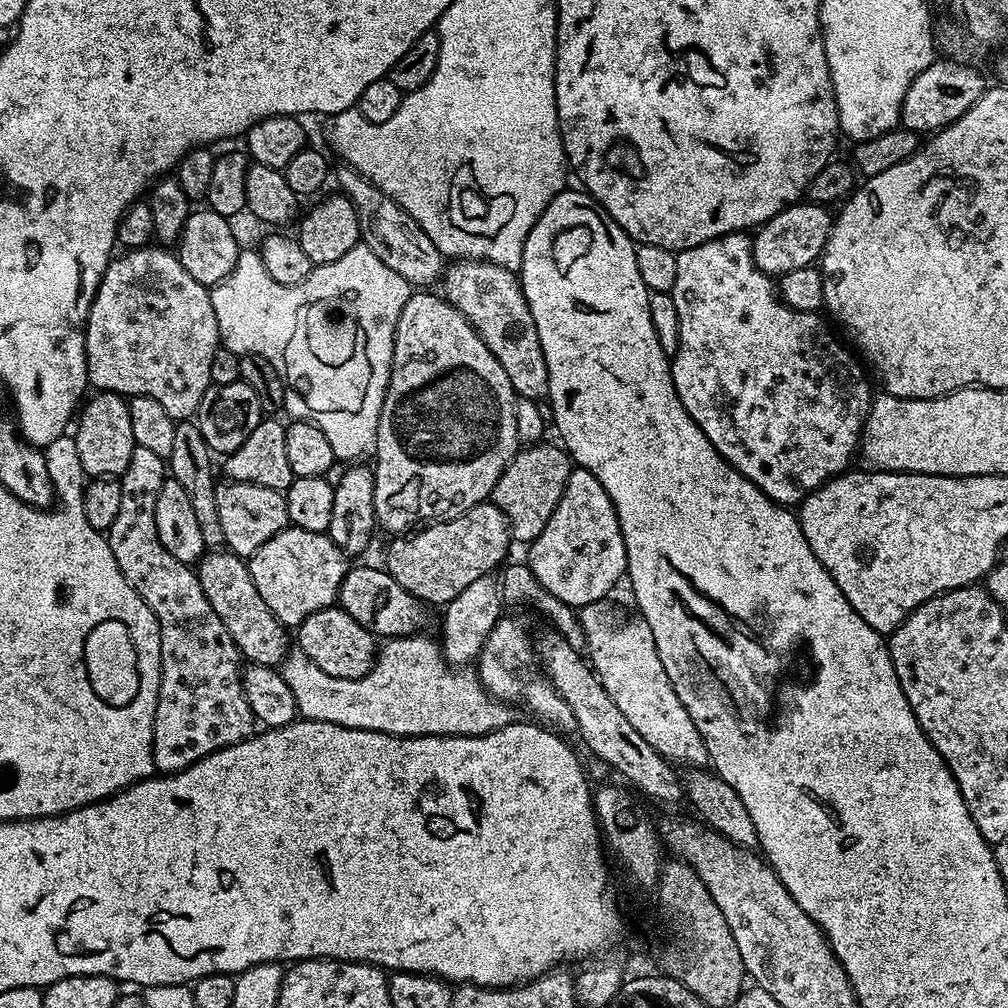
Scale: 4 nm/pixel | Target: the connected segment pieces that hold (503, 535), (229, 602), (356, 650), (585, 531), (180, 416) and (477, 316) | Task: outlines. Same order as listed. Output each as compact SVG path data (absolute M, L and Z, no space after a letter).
M491 502L476 504L461 516L432 522L416 531L393 539L396 541L388 548L386 569L403 590L428 606L448 605L470 582L495 573L505 563L504 555L510 545L506 514L502 514L502 510Z
M208 550L200 557L195 573L200 580L202 594L206 594L206 602L210 602L210 606L214 606L214 614L222 618L222 626L230 630L237 653L249 665L283 664L290 651L289 629L277 620L270 606L262 602L262 594L258 594L258 586L254 586L254 578L250 578L245 557L227 550Z
M340 606L331 608L323 608L314 614L307 616L298 626L297 634L294 640L298 643L299 651L306 654L306 658L310 658L310 662L314 662L314 666L318 666L318 670L326 670L326 674L330 674L334 678L362 678L371 670L373 664L376 663L378 655L378 640L362 625L344 612Z
M573 467L566 490L558 506L554 506L554 514L550 514L550 522L527 545L526 552L526 563L534 578L573 610L604 600L607 592L625 579L628 559L618 514L606 490L602 490L602 482L590 470Z
M149 246L113 255L90 306L84 337L88 383L93 389L117 392L125 398L154 398L154 402L159 402L172 420L179 422L195 417L200 409L202 394L206 394L213 384L210 366L221 342L211 291L186 274L179 255L172 253L171 256L168 252L171 251L164 246Z
M457 259L445 267L442 277L442 295L452 303L474 326L474 330L490 346L490 354L502 362L502 370L506 370L506 378L510 378L512 388L517 397L522 399L543 401L548 394L548 371L546 358L542 354L542 342L538 338L538 326L534 326L534 314L530 314L530 306L524 297L524 287L520 284L519 275L511 268L503 268L489 260Z

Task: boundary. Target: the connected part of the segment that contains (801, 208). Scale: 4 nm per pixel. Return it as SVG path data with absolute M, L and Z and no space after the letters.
M797 202L783 208L774 218L755 229L752 236L752 257L767 276L779 278L782 274L790 274L790 270L811 268L824 254L824 247L830 238L830 230L834 219L833 213L825 205L815 202Z

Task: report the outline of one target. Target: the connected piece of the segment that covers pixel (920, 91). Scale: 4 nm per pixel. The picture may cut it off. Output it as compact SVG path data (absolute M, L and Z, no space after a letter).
M937 58L930 66L926 66L926 70L922 70L922 74L918 74L918 78L914 78L910 90L906 90L900 111L903 127L919 134L935 134L962 118L962 114L966 114L966 110L970 110L970 106L980 100L985 90L986 83L978 69L968 64L959 64L956 60Z

